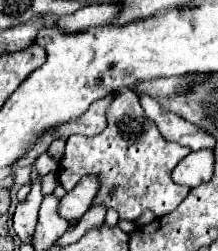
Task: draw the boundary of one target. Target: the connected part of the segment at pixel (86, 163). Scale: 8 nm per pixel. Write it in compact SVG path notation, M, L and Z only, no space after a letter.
M125 88L117 90L117 98L109 106L107 128L101 134L75 134L67 140L67 148L57 172L59 182L67 192L73 190L83 176L97 176L99 194L93 206L103 204L107 210L117 210L121 220L135 222L145 210L151 210L155 216L165 216L173 212L179 206L179 202L187 196L189 188L177 186L171 180L171 170L189 152L189 148L183 148L175 142L167 142L157 130L155 122L147 118L139 102L139 96Z

